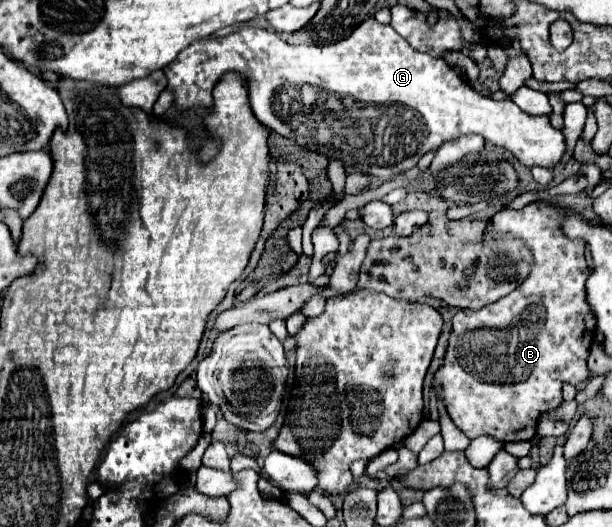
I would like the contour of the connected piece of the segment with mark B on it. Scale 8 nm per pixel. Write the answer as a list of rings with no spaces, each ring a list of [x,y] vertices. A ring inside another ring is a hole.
[[[534,202],[522,210],[512,210],[512,208],[504,208],[500,212],[496,212],[492,216],[492,228],[496,228],[496,234],[516,234],[518,238],[524,240],[524,244],[532,250],[534,254],[534,266],[532,266],[532,272],[530,272],[530,278],[526,278],[514,292],[510,292],[508,296],[500,298],[498,302],[490,304],[490,306],[484,306],[480,310],[458,310],[454,320],[452,320],[452,332],[450,332],[450,344],[448,344],[448,350],[444,354],[444,362],[442,366],[438,368],[438,372],[434,374],[434,386],[440,386],[442,392],[440,392],[440,398],[446,406],[446,412],[448,416],[452,418],[452,422],[468,436],[468,438],[476,438],[476,436],[492,436],[496,440],[504,440],[506,442],[518,442],[518,440],[532,440],[536,436],[536,424],[538,424],[538,416],[548,412],[548,410],[554,410],[562,404],[562,386],[568,382],[572,386],[584,382],[588,376],[590,376],[590,370],[586,366],[586,360],[588,360],[588,354],[590,354],[590,346],[592,346],[592,340],[594,340],[594,332],[596,332],[596,320],[592,316],[592,310],[588,306],[588,300],[586,300],[586,280],[588,280],[588,274],[592,272],[586,264],[586,258],[584,258],[584,248],[586,248],[586,242],[584,240],[570,240],[562,234],[560,230],[560,206],[554,206],[554,204],[546,204],[546,202]],[[488,330],[490,330],[490,354],[486,354],[482,350],[482,344],[480,340],[474,340],[478,334],[486,334],[486,342],[488,342]]]

